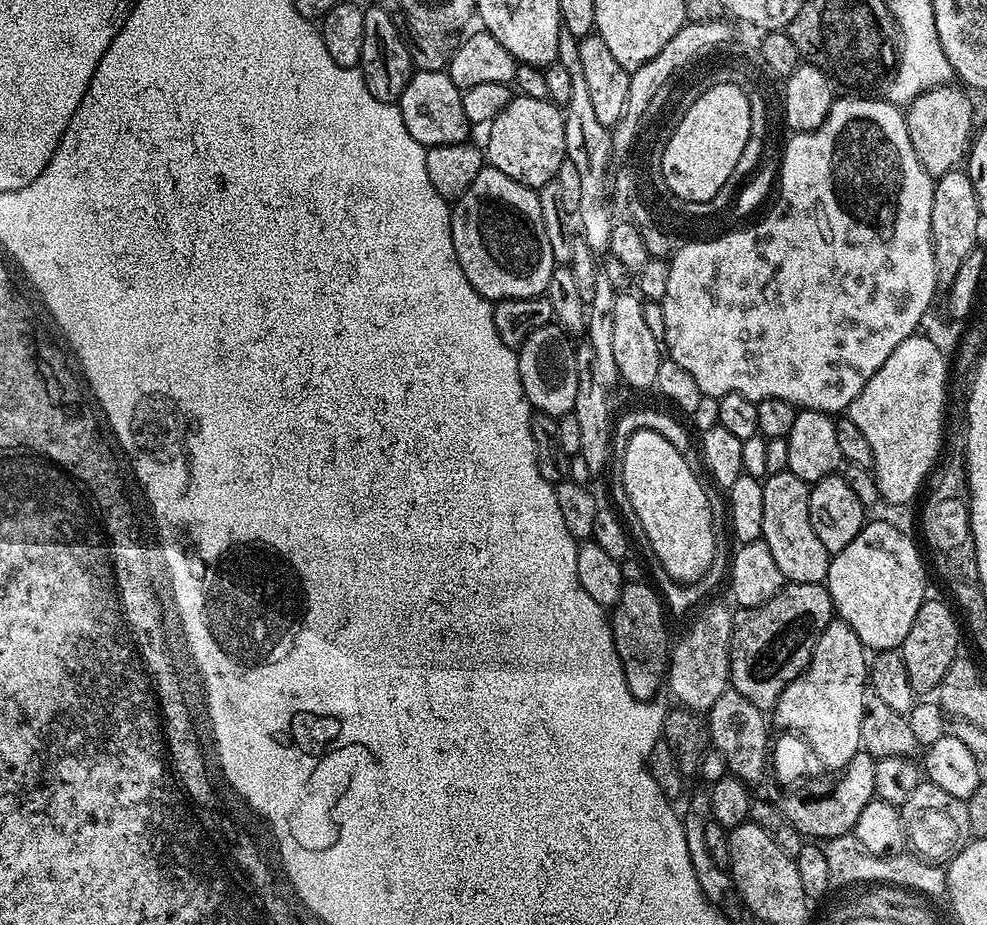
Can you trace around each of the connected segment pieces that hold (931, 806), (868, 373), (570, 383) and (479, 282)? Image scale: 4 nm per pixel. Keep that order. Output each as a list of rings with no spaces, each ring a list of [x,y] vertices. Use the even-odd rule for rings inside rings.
[[[921,782],[910,798],[899,805],[899,810],[908,839],[907,847],[921,860],[947,862],[970,842],[970,814],[966,814],[965,801],[954,798],[954,794],[946,794],[946,790],[938,786]]]
[[[856,98],[860,100],[840,100],[837,99],[832,105],[830,114],[822,122],[822,126],[818,126],[813,132],[797,132],[789,135],[786,142],[800,142],[800,176],[794,174],[796,184],[778,184],[778,194],[780,197],[776,200],[776,205],[772,208],[772,213],[765,220],[757,222],[753,228],[746,227],[733,235],[723,235],[716,239],[689,239],[689,244],[684,244],[673,251],[668,265],[670,266],[669,284],[666,285],[666,294],[662,301],[664,306],[664,317],[666,318],[666,334],[664,335],[662,344],[666,349],[667,359],[678,362],[678,366],[682,366],[682,370],[687,370],[693,375],[694,380],[698,382],[701,393],[706,396],[725,396],[733,392],[734,394],[742,394],[746,398],[757,401],[762,398],[782,398],[786,402],[796,405],[800,410],[811,410],[813,412],[827,412],[829,414],[840,414],[847,410],[851,403],[858,398],[858,394],[870,382],[875,372],[886,362],[886,358],[893,354],[894,348],[898,346],[906,338],[917,335],[920,323],[924,320],[924,315],[928,312],[928,307],[932,304],[932,299],[936,296],[936,288],[940,284],[940,275],[936,269],[936,254],[932,245],[932,226],[930,224],[930,210],[934,202],[934,190],[936,189],[934,177],[928,173],[922,166],[922,162],[918,160],[918,154],[914,152],[914,146],[910,142],[910,134],[908,133],[908,122],[903,111],[900,112],[892,104],[887,104],[884,100],[864,100],[868,98]]]
[[[556,324],[539,327],[518,350],[518,374],[528,403],[535,411],[557,418],[569,415],[575,406],[578,388],[576,346],[564,328]]]
[[[491,166],[483,167],[469,188],[453,203],[452,237],[458,262],[472,291],[493,302],[545,295],[557,262],[552,257],[550,240],[546,234],[546,226],[543,225],[537,189],[522,186],[522,182],[514,182],[514,178],[506,178],[502,170]]]

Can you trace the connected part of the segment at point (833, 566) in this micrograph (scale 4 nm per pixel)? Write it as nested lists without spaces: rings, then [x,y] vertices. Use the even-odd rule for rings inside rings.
[[[884,520],[865,523],[860,533],[828,562],[826,587],[835,615],[858,634],[865,649],[887,652],[904,643],[926,599],[928,580],[916,544],[900,528]]]

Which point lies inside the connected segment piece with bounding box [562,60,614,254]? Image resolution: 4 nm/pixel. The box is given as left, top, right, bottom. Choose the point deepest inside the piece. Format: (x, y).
(588, 144)

